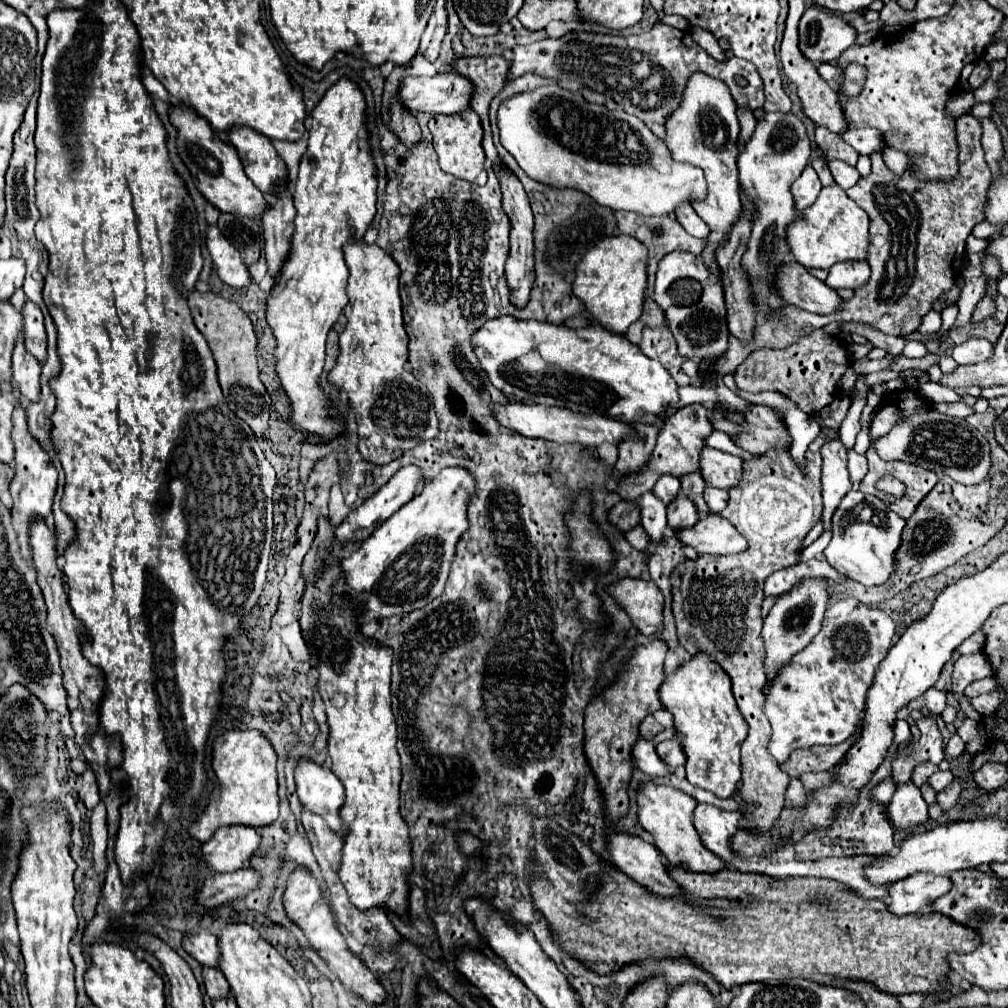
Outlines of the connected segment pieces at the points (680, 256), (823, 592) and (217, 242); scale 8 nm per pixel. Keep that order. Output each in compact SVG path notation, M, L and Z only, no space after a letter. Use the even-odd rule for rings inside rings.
M673 251L663 261L659 263L657 271L657 281L655 281L655 293L667 293L671 283L677 279L695 279L695 281L705 281L709 277L709 271L703 263L701 257L689 253L689 251Z
M803 579L799 585L795 585L795 589L781 595L777 603L771 607L761 631L761 641L765 649L765 675L767 675L765 689L769 689L773 675L777 675L777 669L781 669L781 665L787 665L795 657L795 653L805 649L805 645L809 645L809 641L821 629L823 613L827 609L827 597L829 595L821 579L819 581Z
M209 225L207 229L207 249L223 283L227 283L233 289L249 289L253 279L249 275L247 265L241 261L237 249L221 235L221 231L215 225Z

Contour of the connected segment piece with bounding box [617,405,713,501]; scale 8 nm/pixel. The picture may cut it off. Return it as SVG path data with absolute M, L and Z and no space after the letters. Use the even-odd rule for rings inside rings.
M687 405L687 407L681 407L675 413L667 415L665 421L663 421L661 433L657 437L657 445L653 449L653 455L651 455L651 461L649 461L647 469L641 471L641 473L635 473L633 477L631 475L621 477L619 479L617 493L623 499L637 501L643 493L651 491L653 485L663 475L683 477L685 473L695 473L697 471L697 461L699 461L701 449L705 447L705 439L711 435L711 431L713 431L713 425L711 425L711 421L707 417L707 409L703 405Z

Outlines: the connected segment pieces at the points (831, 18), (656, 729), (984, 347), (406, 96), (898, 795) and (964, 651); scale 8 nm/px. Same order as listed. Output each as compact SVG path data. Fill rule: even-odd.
M809 5L799 21L799 47L813 63L831 63L857 39L857 29L841 15Z
M643 719L643 723L641 723L641 737L643 739L653 739L657 733L661 733L663 731L663 725L659 725L655 719Z
M971 337L961 345L955 345L951 357L957 361L957 365L973 365L973 363L987 361L991 355L993 355L991 341L985 341L981 337Z
M459 73L405 77L399 95L411 113L425 111L431 115L455 115L469 109L469 101L473 97L473 83Z
M913 783L897 785L897 791L887 805L887 815L891 827L897 831L911 831L929 819L927 803L923 801L921 791Z
M975 631L971 637L967 637L959 647L957 647L957 653L959 655L973 655L973 653L979 653L983 649L983 631Z

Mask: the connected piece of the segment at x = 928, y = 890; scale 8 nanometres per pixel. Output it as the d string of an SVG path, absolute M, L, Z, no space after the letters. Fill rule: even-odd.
M917 873L913 877L895 881L889 889L889 911L895 915L929 913L933 911L933 901L949 893L949 885L953 887L949 877L933 873Z

